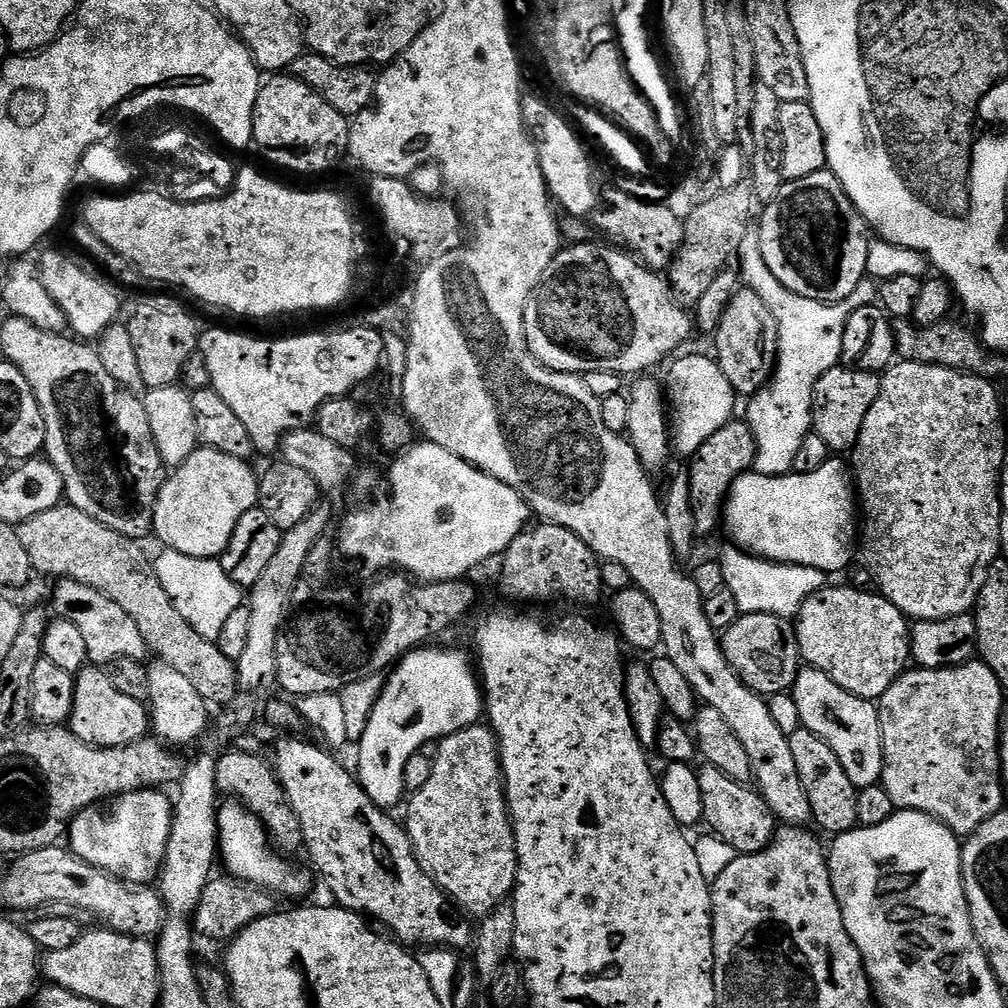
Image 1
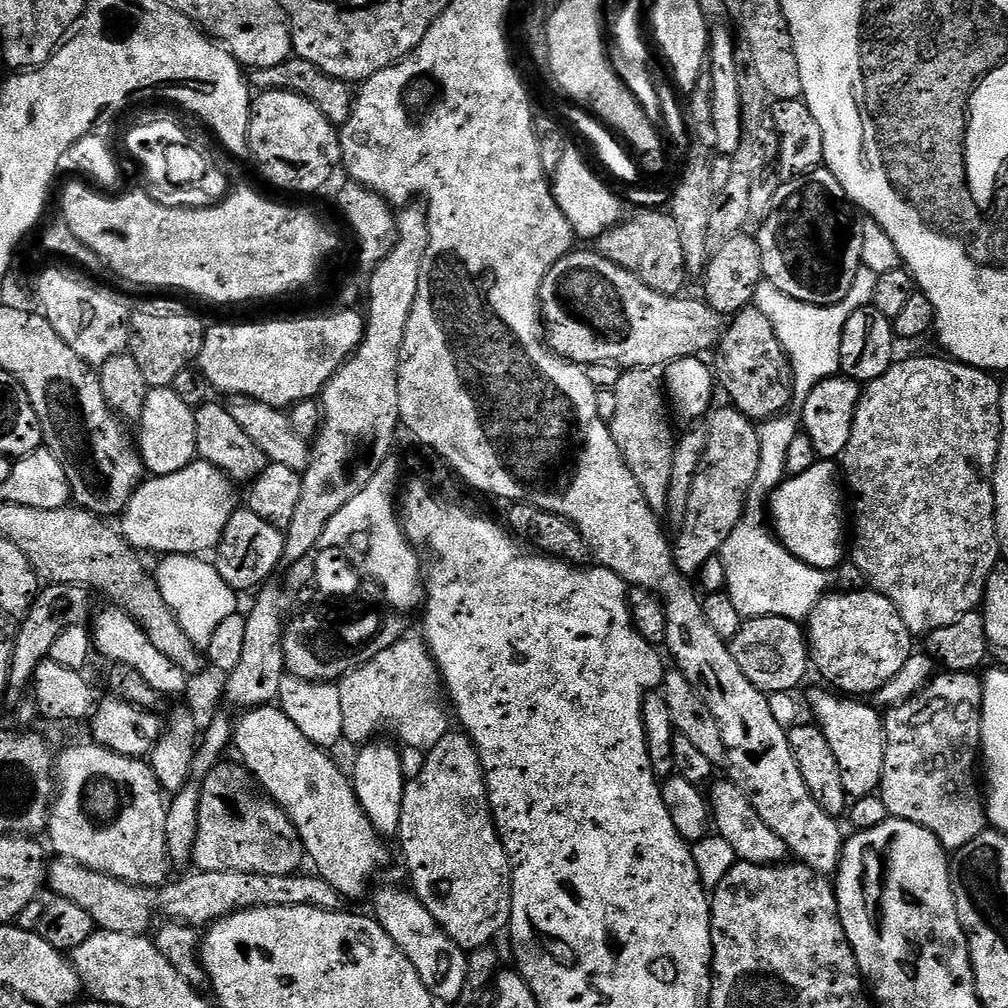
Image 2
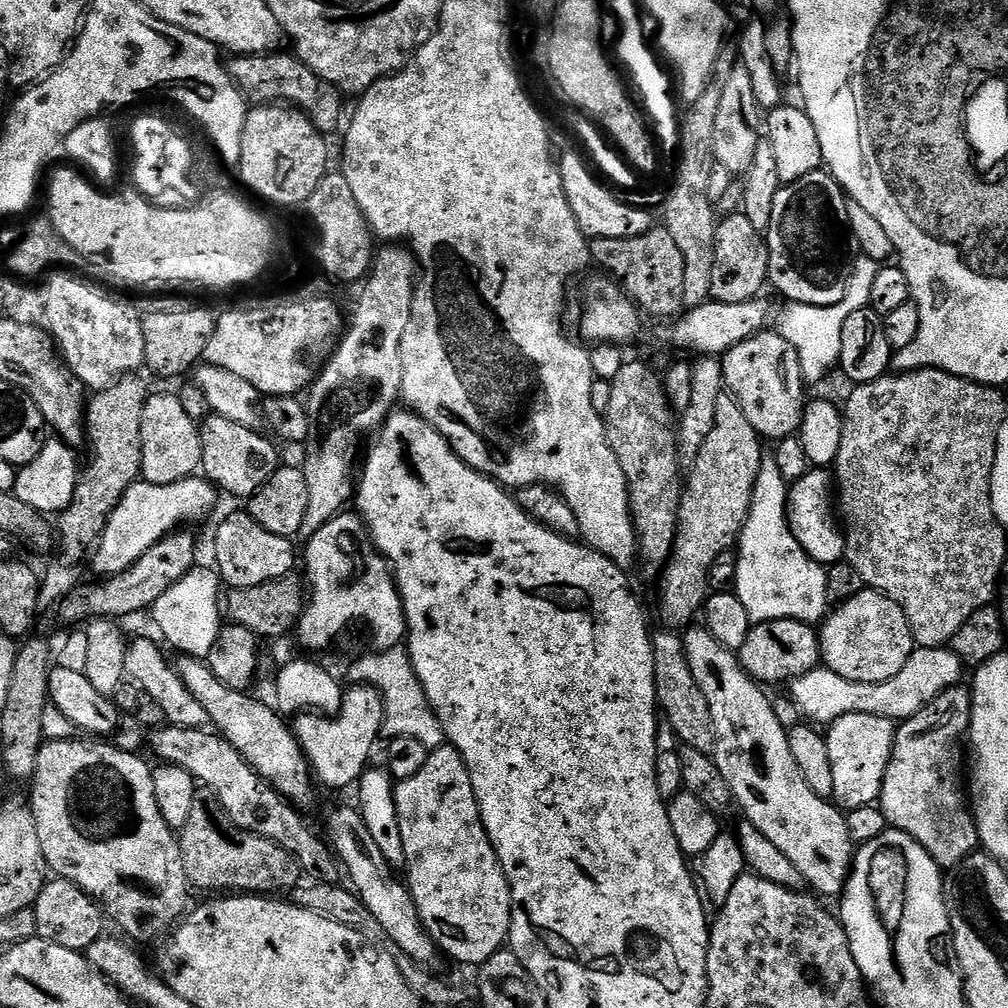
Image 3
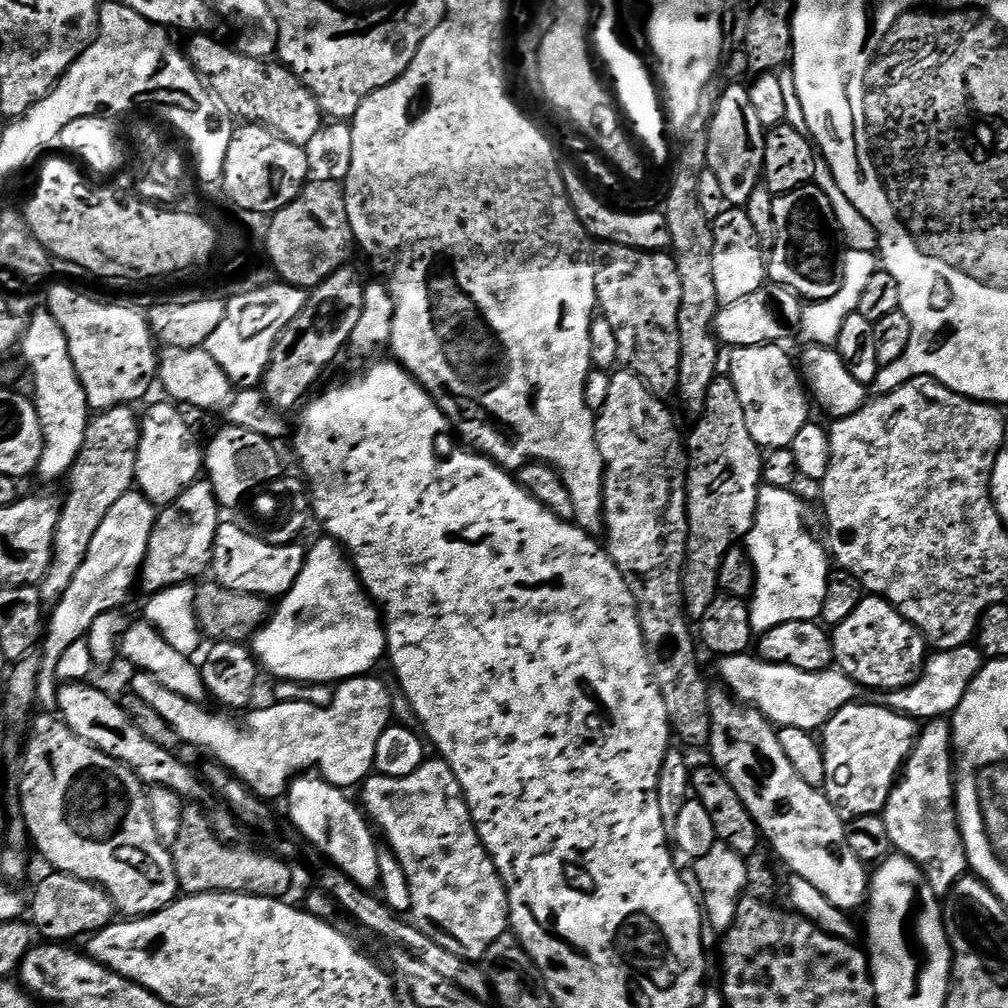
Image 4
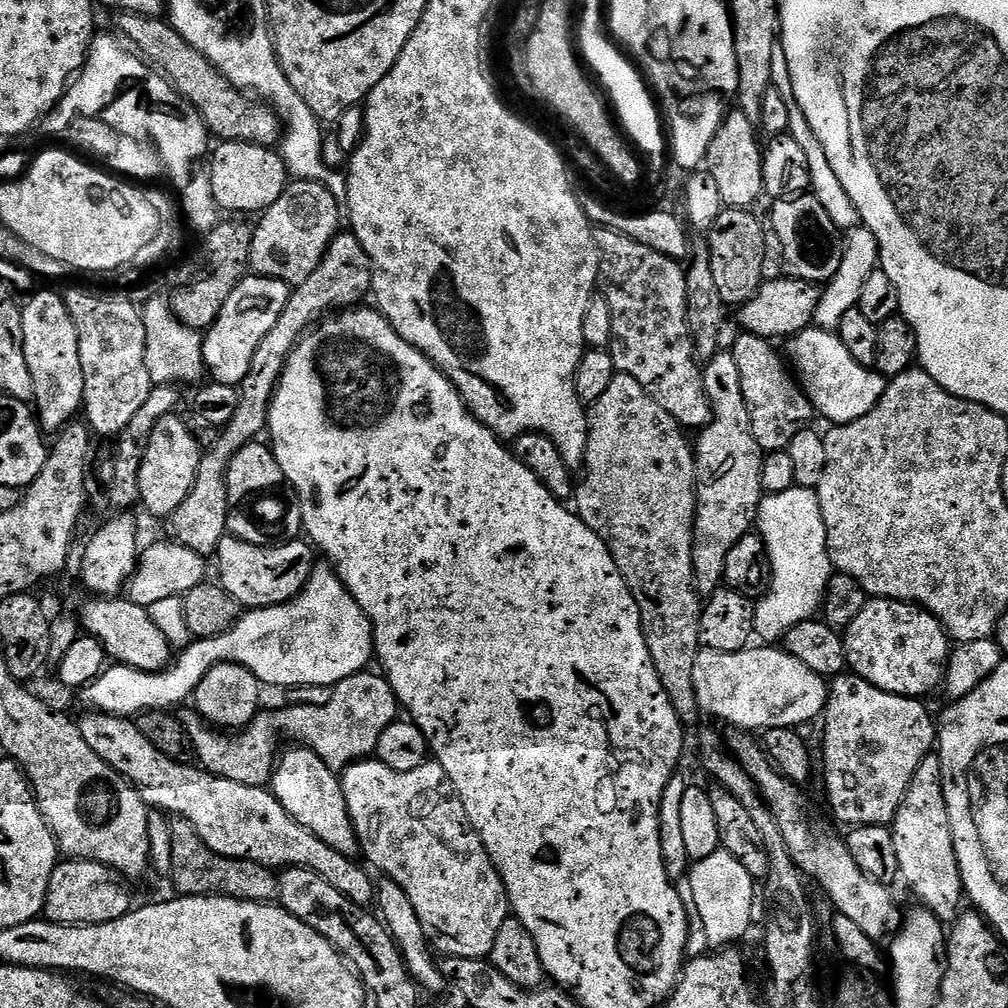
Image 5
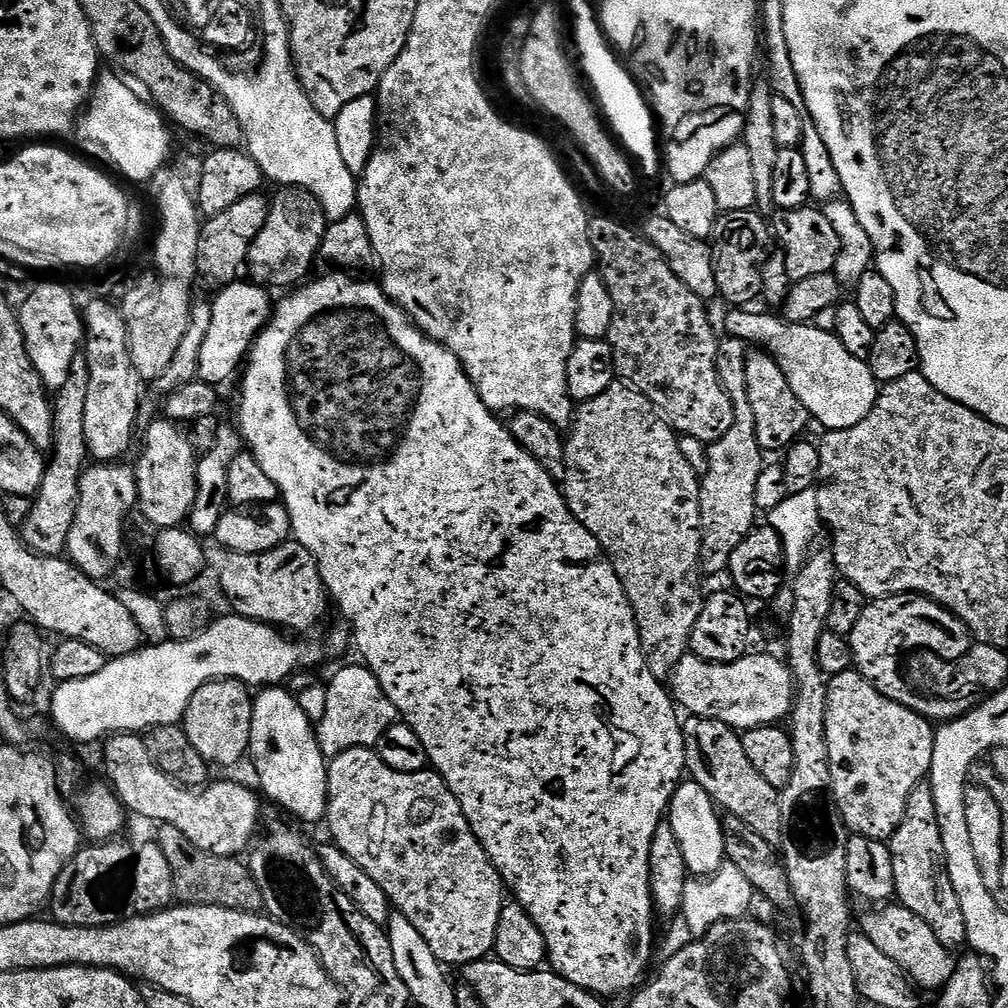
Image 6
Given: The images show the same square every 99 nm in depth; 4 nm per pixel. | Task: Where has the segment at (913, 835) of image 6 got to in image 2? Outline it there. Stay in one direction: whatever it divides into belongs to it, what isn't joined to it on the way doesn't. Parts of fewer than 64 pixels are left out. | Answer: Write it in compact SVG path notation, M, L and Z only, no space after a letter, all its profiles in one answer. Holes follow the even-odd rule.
M941 671L939 675L933 679L932 683L929 684L924 691L917 694L913 700L907 700L905 704L897 704L896 707L887 709L886 715L883 717L884 769L882 770L878 794L882 798L882 802L886 802L886 810L888 811L889 817L897 820L905 820L906 822L914 822L918 826L930 830L934 834L934 838L938 838L940 845L952 854L959 852L962 846L974 842L974 838L978 838L978 834L982 834L989 827L988 814L986 811L986 796L982 791L981 777L978 775L978 765L982 760L980 727L982 726L983 693L984 685L979 675L970 672Z

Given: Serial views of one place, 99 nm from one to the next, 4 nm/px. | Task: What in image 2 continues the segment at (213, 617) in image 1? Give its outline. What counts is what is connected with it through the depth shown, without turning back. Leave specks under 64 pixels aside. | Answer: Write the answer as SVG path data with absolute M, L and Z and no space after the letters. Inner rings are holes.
M165 555L161 564L154 568L156 584L162 590L162 598L166 598L166 606L174 610L182 630L201 650L207 649L210 638L214 638L214 630L222 626L223 620L238 612L236 589L218 574L215 563L208 561L207 564L204 560L199 555Z

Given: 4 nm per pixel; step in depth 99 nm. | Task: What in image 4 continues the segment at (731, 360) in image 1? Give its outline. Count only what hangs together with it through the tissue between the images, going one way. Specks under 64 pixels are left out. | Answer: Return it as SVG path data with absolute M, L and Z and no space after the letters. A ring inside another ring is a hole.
M780 344L733 348L730 355L732 355L732 361L729 364L727 361L726 375L734 382L734 390L738 390L738 399L742 402L742 414L746 414L746 426L750 429L750 438L754 438L754 442L761 450L791 448L798 430L802 430L802 426L810 422L810 416L808 416L810 396L804 387L794 356L791 356Z

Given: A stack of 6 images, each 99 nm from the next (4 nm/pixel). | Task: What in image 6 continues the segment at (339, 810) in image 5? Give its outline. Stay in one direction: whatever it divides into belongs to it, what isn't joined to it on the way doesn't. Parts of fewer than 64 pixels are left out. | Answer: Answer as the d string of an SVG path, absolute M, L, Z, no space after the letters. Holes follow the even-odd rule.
M265 687L252 701L248 750L250 760L256 763L259 791L274 803L281 804L290 815L316 824L328 815L328 766L316 740L313 721L308 720L311 720L309 713L287 687Z

